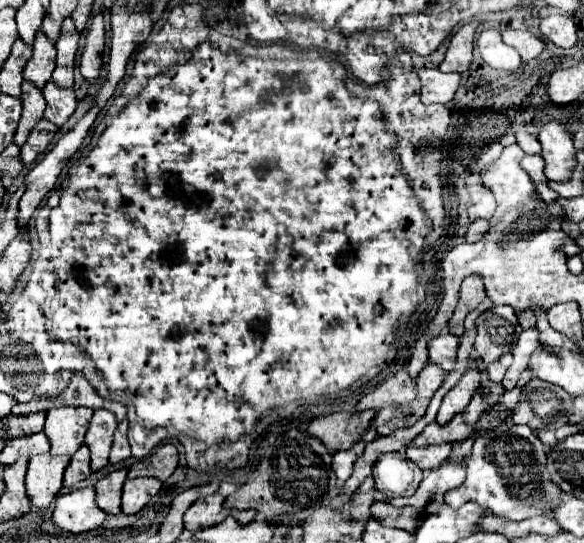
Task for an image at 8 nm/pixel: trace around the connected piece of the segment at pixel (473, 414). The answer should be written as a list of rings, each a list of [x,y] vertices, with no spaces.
[[[482,361],[476,362],[476,368],[482,373],[482,379],[480,379],[480,387],[472,395],[472,401],[468,403],[468,407],[462,413],[466,425],[476,425],[480,421],[480,417],[488,409],[492,409],[500,401],[500,397],[504,395],[504,391],[506,391],[502,383],[490,381],[490,377],[486,373],[486,366]]]

